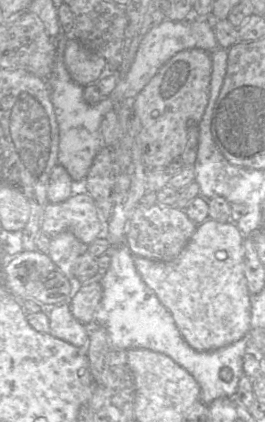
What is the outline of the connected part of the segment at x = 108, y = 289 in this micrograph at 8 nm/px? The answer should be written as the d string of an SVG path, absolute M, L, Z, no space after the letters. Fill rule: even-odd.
M125 242L119 245L112 245L110 256L111 260L107 271L99 276L102 286L102 299L93 318L94 323L106 328L110 344L124 350L146 348L169 356L195 378L200 386L200 401L206 405L221 397L235 398L239 380L244 375L243 357L249 339L249 332L240 340L220 349L205 352L193 349L182 337L171 313L161 303L155 292L142 280L133 261L134 255L130 252ZM225 367L232 370L232 379L230 381L225 381L220 376L221 369Z

